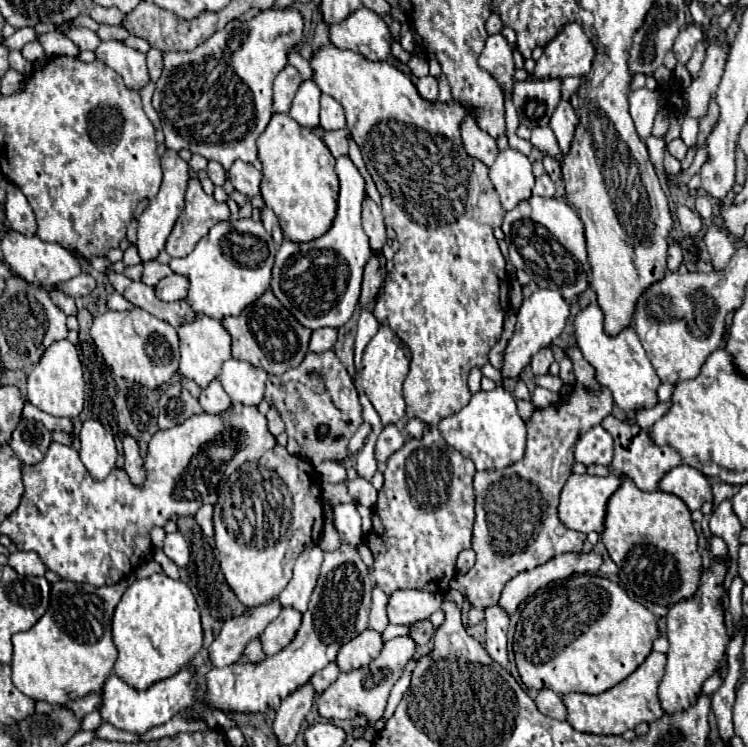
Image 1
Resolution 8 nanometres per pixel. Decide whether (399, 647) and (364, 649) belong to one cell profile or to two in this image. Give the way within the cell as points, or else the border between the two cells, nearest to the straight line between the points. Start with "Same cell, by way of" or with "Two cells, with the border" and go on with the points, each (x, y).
Two cells, with the border (341, 672), (352, 672), (353, 670), (368, 666), (371, 660), (379, 656), (384, 642)

